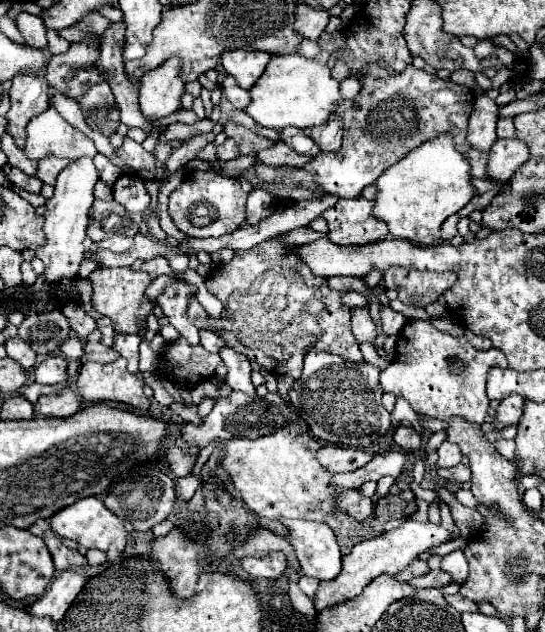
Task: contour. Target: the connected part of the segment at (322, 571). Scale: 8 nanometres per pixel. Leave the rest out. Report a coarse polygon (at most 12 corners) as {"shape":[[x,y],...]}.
{"shape":[[286,520],[302,574],[334,580],[342,568],[324,522]]}

